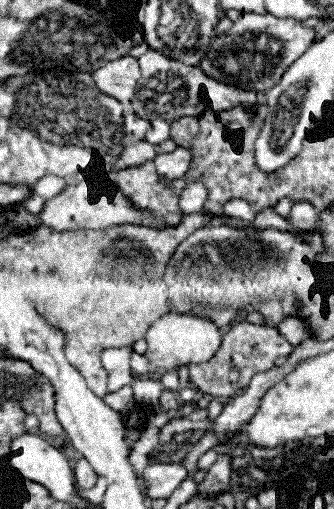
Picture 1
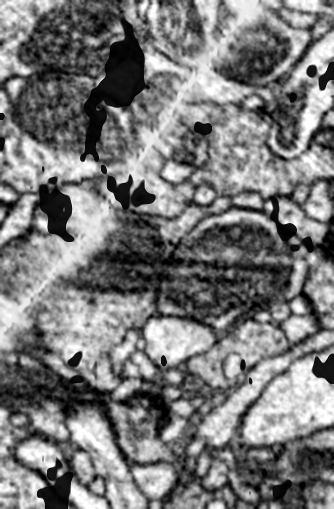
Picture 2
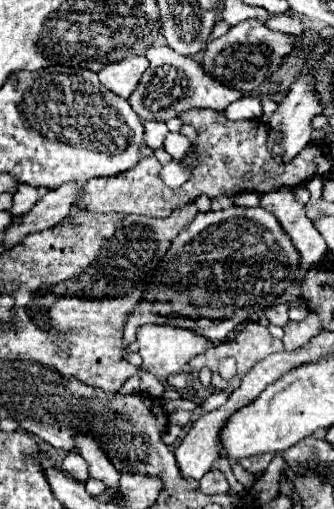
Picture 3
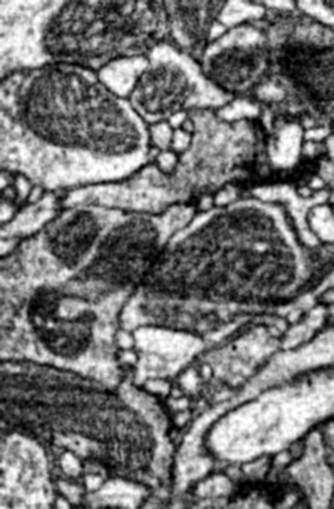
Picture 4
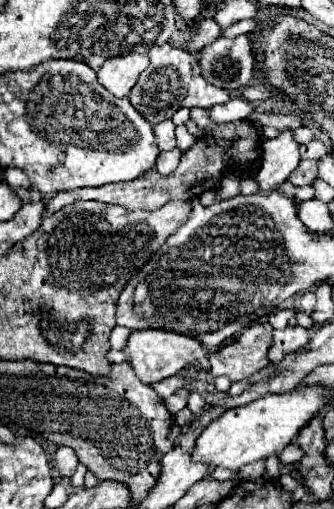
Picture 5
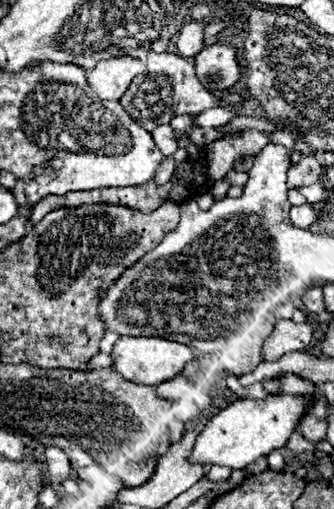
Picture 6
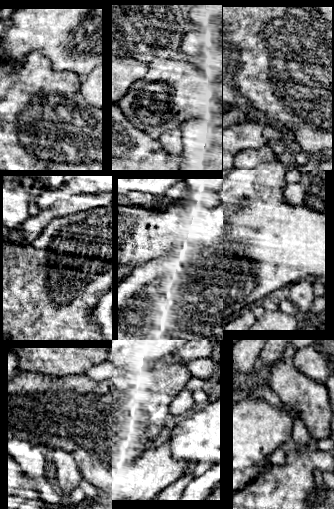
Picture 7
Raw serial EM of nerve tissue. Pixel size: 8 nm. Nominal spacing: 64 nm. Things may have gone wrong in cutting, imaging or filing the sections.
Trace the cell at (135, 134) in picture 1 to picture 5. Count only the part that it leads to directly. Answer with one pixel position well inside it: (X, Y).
(165, 136)

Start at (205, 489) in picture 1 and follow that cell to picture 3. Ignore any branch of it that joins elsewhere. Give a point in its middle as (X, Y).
(214, 483)

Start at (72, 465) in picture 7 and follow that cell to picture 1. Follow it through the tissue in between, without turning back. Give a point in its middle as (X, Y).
(85, 475)

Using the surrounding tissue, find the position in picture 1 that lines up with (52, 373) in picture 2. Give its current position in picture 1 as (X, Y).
(54, 377)

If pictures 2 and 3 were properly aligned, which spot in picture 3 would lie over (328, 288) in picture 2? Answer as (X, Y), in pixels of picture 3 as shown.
(324, 293)

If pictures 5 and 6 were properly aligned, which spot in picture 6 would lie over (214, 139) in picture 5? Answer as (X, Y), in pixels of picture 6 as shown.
(209, 144)

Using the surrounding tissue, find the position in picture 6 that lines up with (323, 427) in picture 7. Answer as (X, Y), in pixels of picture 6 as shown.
(318, 428)

